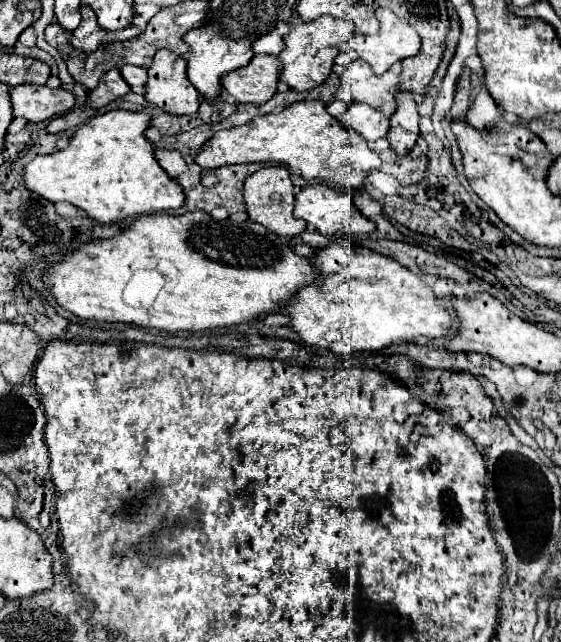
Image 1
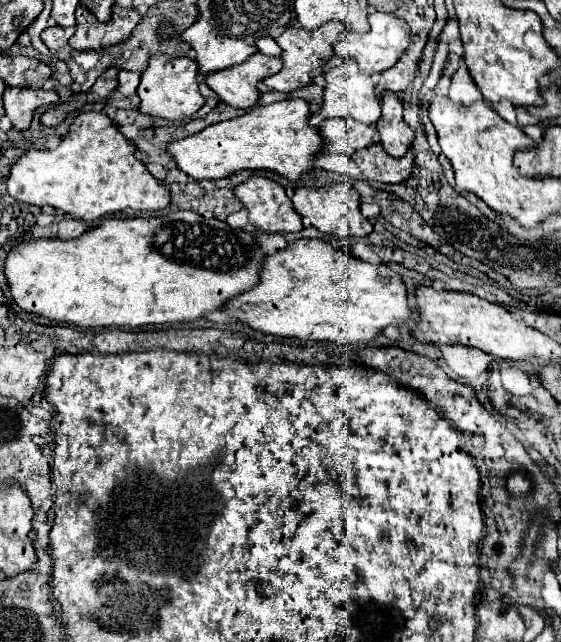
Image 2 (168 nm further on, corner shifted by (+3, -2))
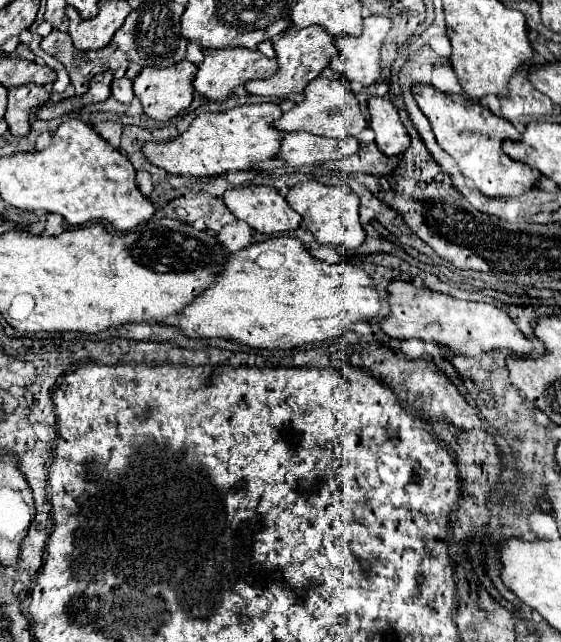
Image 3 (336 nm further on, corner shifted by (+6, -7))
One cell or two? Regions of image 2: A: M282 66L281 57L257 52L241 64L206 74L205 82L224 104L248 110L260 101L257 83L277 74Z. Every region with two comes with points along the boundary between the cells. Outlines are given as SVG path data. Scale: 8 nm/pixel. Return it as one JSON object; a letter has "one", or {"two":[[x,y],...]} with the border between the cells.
{"A":"one"}

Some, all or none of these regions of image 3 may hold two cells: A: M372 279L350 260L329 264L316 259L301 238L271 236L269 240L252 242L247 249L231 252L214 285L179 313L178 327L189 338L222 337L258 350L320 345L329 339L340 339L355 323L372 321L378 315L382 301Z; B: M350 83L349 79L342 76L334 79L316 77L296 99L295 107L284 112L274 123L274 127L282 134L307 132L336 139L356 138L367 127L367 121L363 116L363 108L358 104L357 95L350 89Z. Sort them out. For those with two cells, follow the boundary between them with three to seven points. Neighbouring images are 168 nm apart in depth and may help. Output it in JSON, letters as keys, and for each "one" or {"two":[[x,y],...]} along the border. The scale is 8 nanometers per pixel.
{"A":"one","B":"one"}

